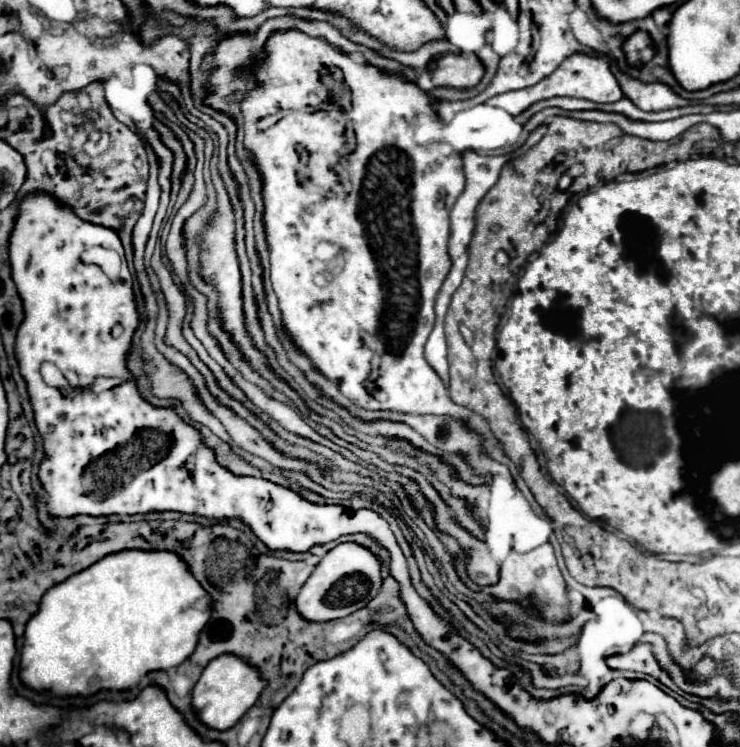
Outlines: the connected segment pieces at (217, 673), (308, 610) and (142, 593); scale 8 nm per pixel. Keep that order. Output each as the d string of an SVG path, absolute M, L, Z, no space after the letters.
M220 655L220 659L212 659L212 663L208 663L202 671L202 677L192 691L192 705L202 723L224 731L240 721L240 717L258 701L266 685L268 681L260 675L260 671L256 671L250 663L244 663L238 655Z
M340 543L332 551L328 551L322 561L316 565L314 573L302 587L296 597L296 609L308 621L332 621L342 619L362 607L366 607L380 591L382 577L380 577L380 557L374 555L368 547L358 543Z
M120 551L120 555L106 555L104 559L100 559L100 563L90 565L88 569L68 577L64 583L58 583L44 593L38 613L26 625L26 633L24 633L26 641L24 641L22 655L20 655L20 679L36 691L48 689L48 691L52 691L52 695L58 695L58 697L90 695L90 693L96 693L98 689L116 689L116 691L132 689L134 685L140 683L140 679L148 671L176 667L188 655L192 655L192 651L198 643L198 635L210 617L212 617L212 597L208 595L208 591L204 591L204 587L200 587L200 583L196 583L196 577L192 575L192 571L188 571L188 567L184 567L184 559L180 559L180 555L176 555L172 551Z

